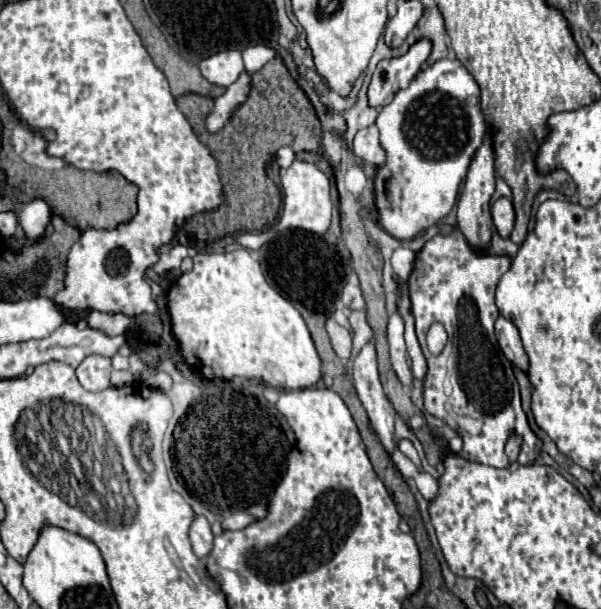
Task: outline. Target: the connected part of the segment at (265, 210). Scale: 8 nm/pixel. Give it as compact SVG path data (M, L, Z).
M274 57L268 61L254 77L252 77L252 89L248 93L248 99L236 113L232 115L232 121L220 131L220 133L208 133L204 129L204 117L208 115L208 109L212 109L210 97L200 95L182 95L176 103L178 109L184 113L188 123L192 125L192 131L196 137L208 147L212 157L218 161L218 175L224 189L224 205L222 209L214 211L212 217L204 219L204 213L194 215L188 219L186 229L190 235L194 235L198 241L214 241L222 235L232 235L236 231L264 231L276 221L278 211L282 207L280 189L274 185L272 179L266 175L266 163L276 155L280 147L290 147L294 153L310 151L316 153L320 149L320 121L314 113L314 107L306 93L298 87L298 83L290 77L288 69L284 67L280 57Z

